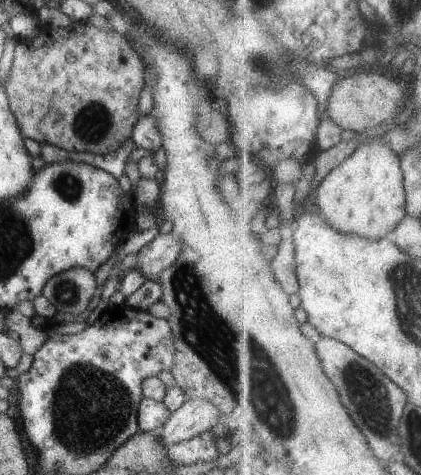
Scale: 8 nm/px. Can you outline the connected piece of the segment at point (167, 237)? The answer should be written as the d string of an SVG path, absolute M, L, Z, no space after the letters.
M159 233L143 245L138 254L136 269L148 280L158 281L159 274L180 256L181 240L171 233Z

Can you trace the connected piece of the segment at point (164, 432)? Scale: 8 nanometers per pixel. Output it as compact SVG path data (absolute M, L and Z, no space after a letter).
M188 398L180 408L169 414L165 425L161 429L156 429L154 433L168 448L171 444L210 431L220 423L220 419L220 411L213 402Z

